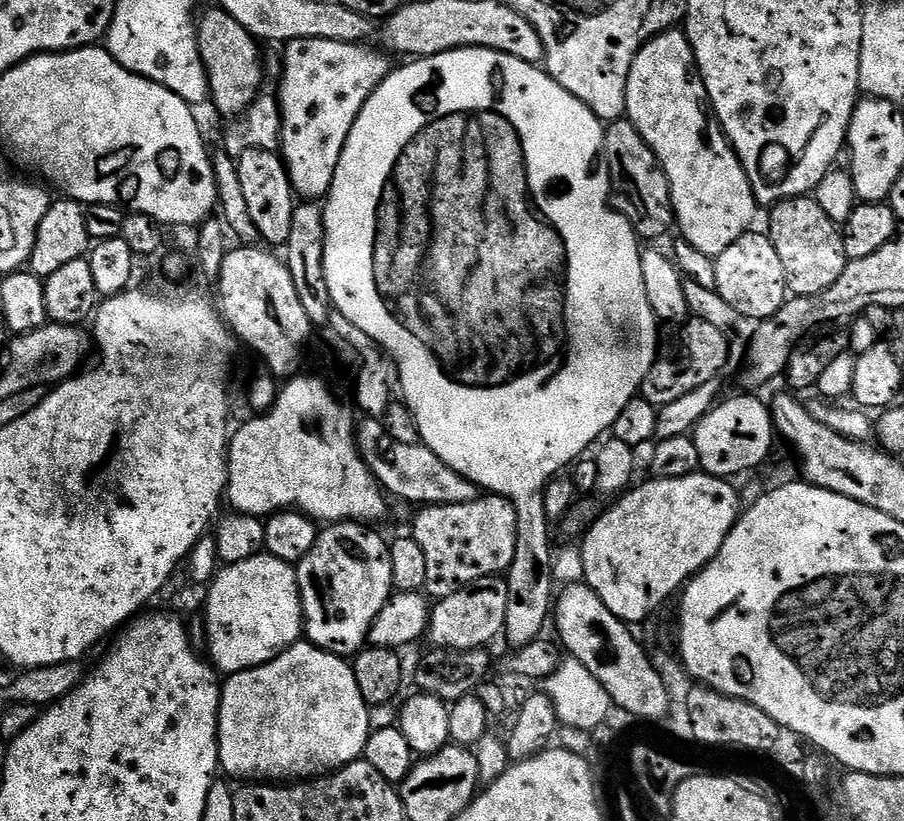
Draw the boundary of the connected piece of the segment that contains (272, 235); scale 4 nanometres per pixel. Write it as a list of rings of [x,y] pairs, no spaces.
[[[248,148],[239,153],[236,166],[238,179],[242,184],[243,197],[246,198],[246,207],[251,221],[257,227],[260,240],[265,245],[287,245],[290,238],[290,222],[294,218],[297,201],[294,199],[291,180],[283,159],[270,150]]]

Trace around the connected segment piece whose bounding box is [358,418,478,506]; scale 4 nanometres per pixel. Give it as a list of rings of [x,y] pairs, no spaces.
[[[368,418],[358,428],[358,443],[360,456],[366,462],[376,481],[385,493],[393,497],[401,496],[415,506],[431,506],[434,504],[465,504],[478,499],[478,489],[474,482],[470,482],[462,474],[458,474],[438,454],[428,449],[427,444],[421,442],[414,446],[406,446],[403,442],[394,442],[390,434],[384,429],[383,423],[376,418]]]

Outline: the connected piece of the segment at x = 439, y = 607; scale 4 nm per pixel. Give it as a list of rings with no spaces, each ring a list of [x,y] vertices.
[[[487,576],[475,580],[467,588],[460,588],[448,596],[439,597],[431,605],[428,618],[427,639],[432,639],[436,648],[449,648],[449,653],[487,649],[488,643],[505,631],[506,614],[503,610],[496,610],[497,577]]]

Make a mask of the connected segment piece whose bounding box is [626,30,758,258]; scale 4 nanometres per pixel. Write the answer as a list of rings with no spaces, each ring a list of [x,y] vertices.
[[[680,30],[661,32],[647,44],[641,45],[639,54],[630,66],[626,86],[626,116],[650,145],[661,170],[666,174],[672,195],[671,211],[680,227],[679,235],[690,246],[694,246],[694,250],[702,250],[702,254],[715,258],[753,227],[752,219],[756,216],[758,203],[741,157],[737,150],[732,149],[731,142],[724,137],[719,122],[708,109],[708,88],[699,70],[692,65],[696,56],[698,60],[697,49],[695,52],[692,48],[695,48],[693,41]]]

